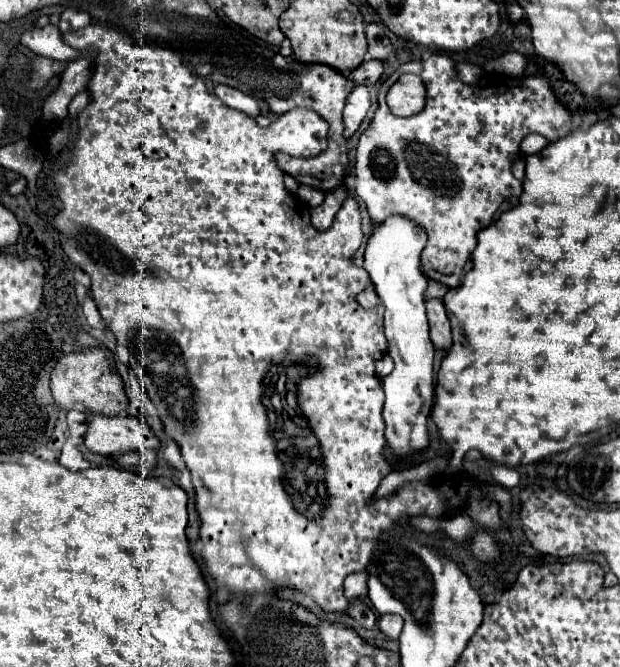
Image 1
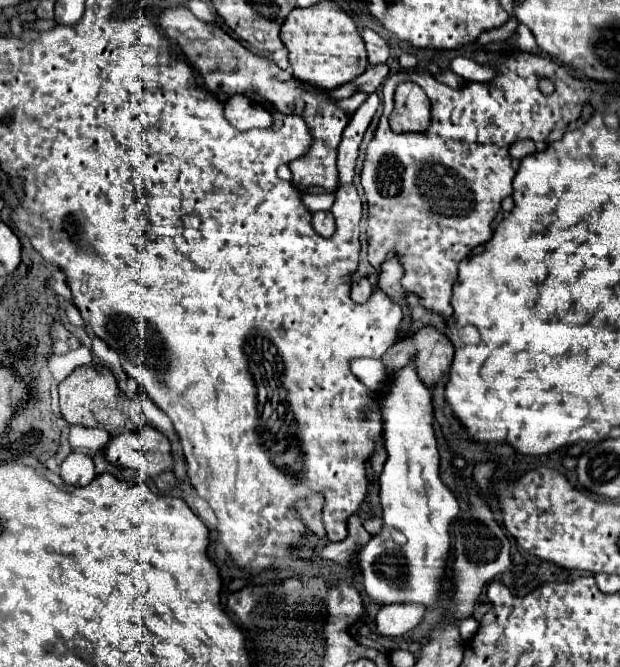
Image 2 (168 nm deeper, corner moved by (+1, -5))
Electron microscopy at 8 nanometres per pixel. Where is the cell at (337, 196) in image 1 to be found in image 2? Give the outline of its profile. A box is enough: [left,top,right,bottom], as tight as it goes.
[312,210,336,236]

